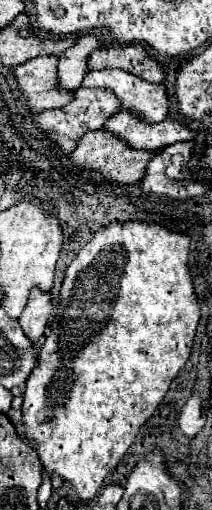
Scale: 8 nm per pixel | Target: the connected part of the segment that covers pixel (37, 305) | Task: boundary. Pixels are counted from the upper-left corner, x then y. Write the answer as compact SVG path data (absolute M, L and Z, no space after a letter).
M32 290L32 298L28 298L24 314L20 316L18 322L34 346L38 344L38 338L44 334L44 328L50 320L50 314L52 314L50 294L48 292L44 294L40 290Z

